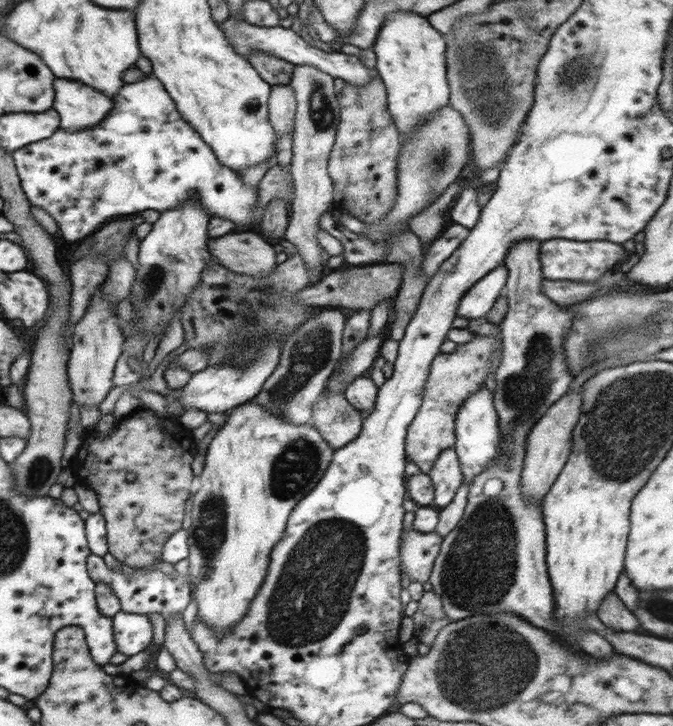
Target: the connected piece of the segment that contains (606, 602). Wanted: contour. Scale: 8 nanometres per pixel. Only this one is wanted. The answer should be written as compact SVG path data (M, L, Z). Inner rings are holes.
M614 591L606 594L606 598L599 603L596 614L614 632L638 632L640 630L636 615L626 608L623 600L620 600Z

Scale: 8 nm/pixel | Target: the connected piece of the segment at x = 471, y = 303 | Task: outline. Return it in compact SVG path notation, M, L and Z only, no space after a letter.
M505 265L486 274L460 299L456 316L468 320L485 318L496 304L498 296L505 293L507 278L508 268Z

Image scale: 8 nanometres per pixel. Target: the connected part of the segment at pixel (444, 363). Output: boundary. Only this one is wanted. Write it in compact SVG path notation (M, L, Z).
M496 324L496 334L474 334L474 338L466 344L458 344L452 353L438 353L430 367L430 374L424 387L424 399L418 413L407 430L405 438L405 453L407 460L418 465L420 471L428 475L430 469L442 450L453 448L455 444L456 413L462 406L462 401L484 387L488 373L496 372L496 367L502 356L501 324Z

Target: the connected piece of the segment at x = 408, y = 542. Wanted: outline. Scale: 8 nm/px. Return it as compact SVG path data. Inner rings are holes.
M414 528L401 536L401 573L410 576L411 582L426 583L431 576L443 539L435 531L420 533Z

